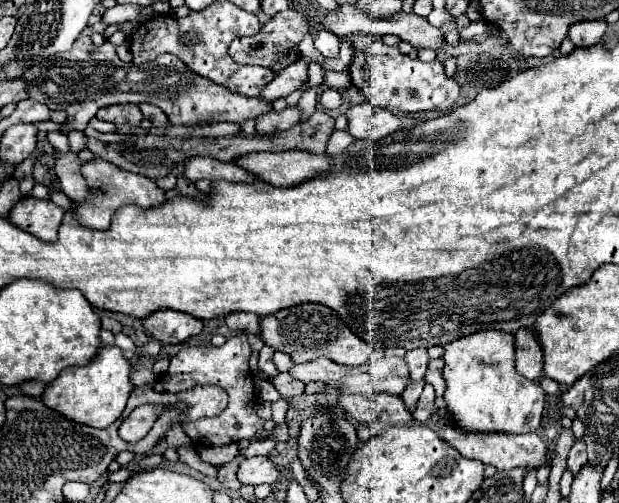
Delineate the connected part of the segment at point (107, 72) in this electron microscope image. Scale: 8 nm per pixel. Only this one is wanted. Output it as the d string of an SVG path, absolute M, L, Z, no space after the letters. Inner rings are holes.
M86 33L74 41L72 51L56 53L50 59L28 67L20 79L28 83L30 99L40 101L50 109L64 107L68 121L74 121L72 125L76 131L84 131L86 123L96 115L98 109L118 103L152 103L168 115L172 125L194 125L198 121L206 123L208 119L242 123L272 109L270 103L264 103L258 97L250 99L246 95L232 93L210 79L196 75L176 55L170 53L162 53L144 65L122 63L112 43L96 47Z

